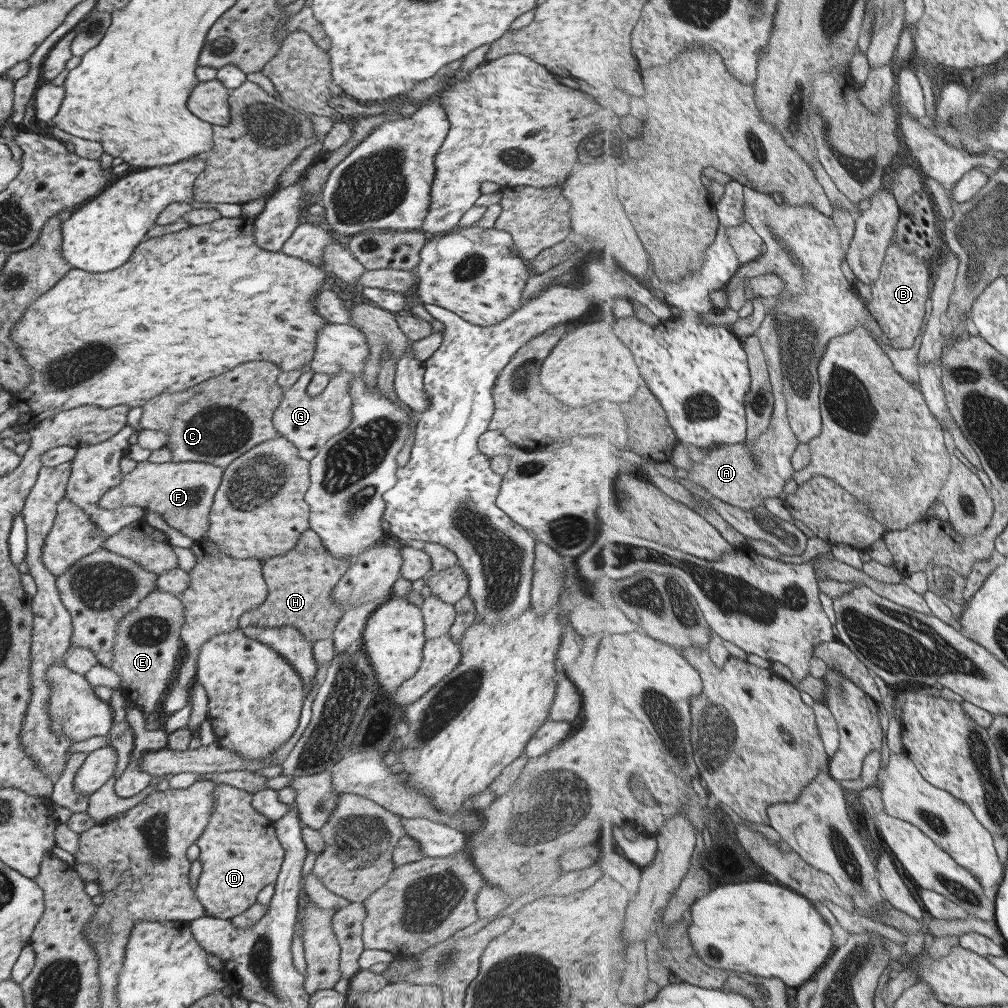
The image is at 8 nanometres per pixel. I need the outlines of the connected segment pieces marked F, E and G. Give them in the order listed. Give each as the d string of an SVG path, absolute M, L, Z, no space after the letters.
M141 461L130 472L122 473L120 483L107 490L98 505L107 510L138 506L142 510L156 512L171 528L198 542L210 526L208 514L221 477L222 469L206 462Z
M153 590L116 624L112 659L108 668L120 678L119 694L124 700L150 716L157 714L163 701L161 696L173 678L173 673L177 671L183 617L183 605L179 596Z
M312 372L300 374L290 387L284 388L282 391L282 397L277 405L277 408L273 411L272 422L275 427L275 432L277 435L283 436L287 442L291 442L292 446L297 449L299 458L303 460L310 461L315 453L321 446L324 446L332 437L345 431L351 422L351 407L352 398L348 393L350 390L351 374L349 372L337 372L337 375L330 378L326 387L317 395L309 396L306 394L306 386L311 379Z

